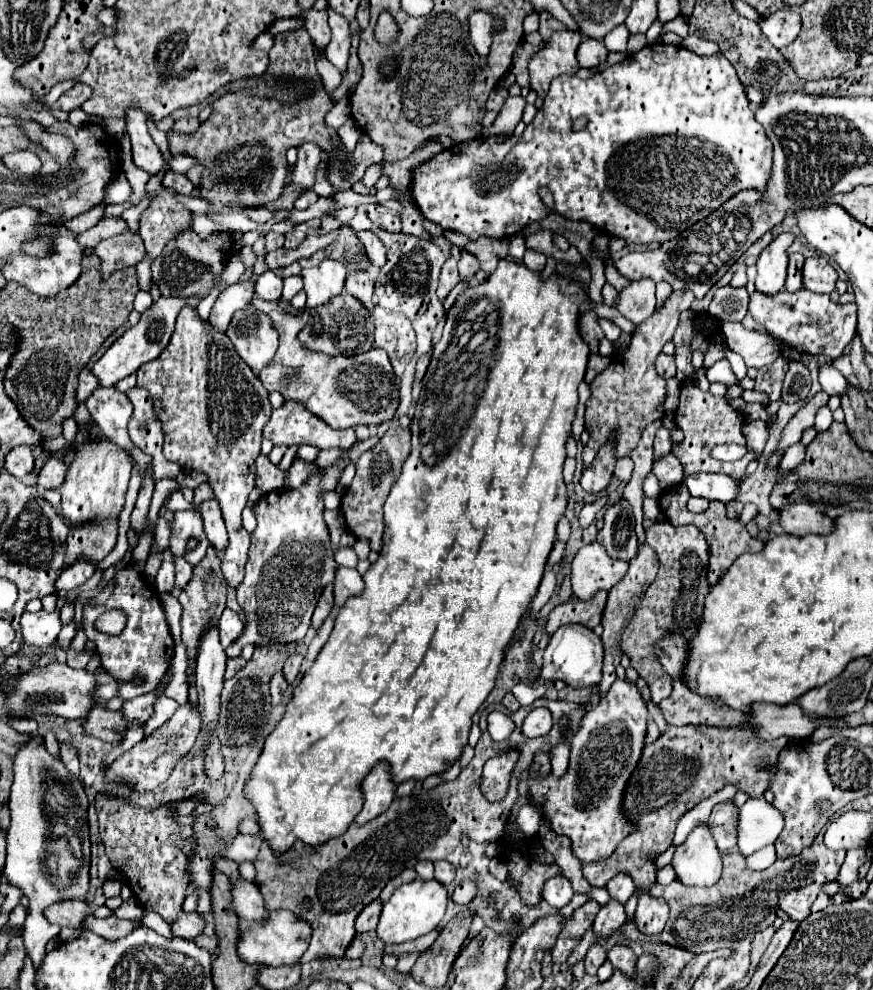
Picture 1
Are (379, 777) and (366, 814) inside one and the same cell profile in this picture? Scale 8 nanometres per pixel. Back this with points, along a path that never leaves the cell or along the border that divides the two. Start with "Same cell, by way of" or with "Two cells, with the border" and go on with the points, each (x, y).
Same cell, by way of (379, 786)

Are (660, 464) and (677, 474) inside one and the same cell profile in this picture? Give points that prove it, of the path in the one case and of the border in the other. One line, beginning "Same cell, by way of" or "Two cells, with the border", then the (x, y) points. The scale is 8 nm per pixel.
Same cell, by way of (662, 475)

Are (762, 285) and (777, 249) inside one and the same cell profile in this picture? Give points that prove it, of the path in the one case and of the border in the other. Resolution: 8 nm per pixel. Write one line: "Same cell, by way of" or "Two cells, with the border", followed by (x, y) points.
Same cell, by way of (769, 271)

